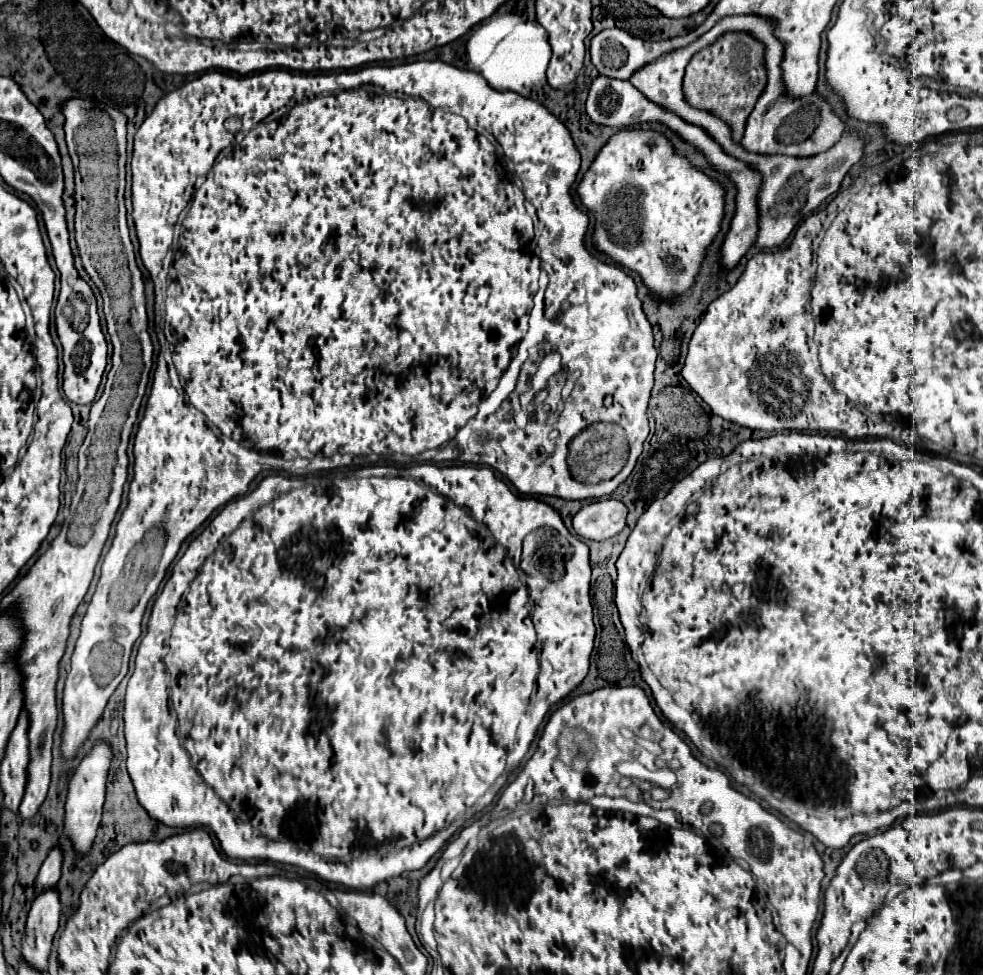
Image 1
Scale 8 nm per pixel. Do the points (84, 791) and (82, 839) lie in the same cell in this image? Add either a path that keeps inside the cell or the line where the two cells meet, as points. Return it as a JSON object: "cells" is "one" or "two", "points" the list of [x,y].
{"cells":"one","points":[[82,815]]}

